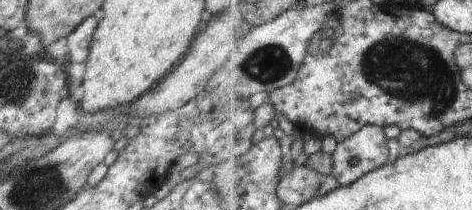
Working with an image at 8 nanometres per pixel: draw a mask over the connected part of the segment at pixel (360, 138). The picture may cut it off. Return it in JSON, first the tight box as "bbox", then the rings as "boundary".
{"bbox":[331,124,395,186],"boundary":[[[369,124],[363,130],[359,130],[355,136],[338,142],[338,147],[333,154],[333,170],[331,176],[335,177],[341,186],[349,186],[355,184],[359,179],[363,178],[366,174],[377,170],[389,164],[391,158],[391,149],[395,144],[387,138],[385,128]]]}

